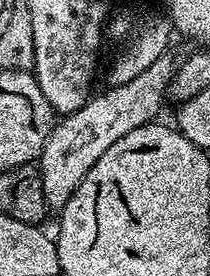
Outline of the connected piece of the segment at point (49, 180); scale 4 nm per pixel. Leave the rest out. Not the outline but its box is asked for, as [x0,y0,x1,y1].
[39,53,175,213]

